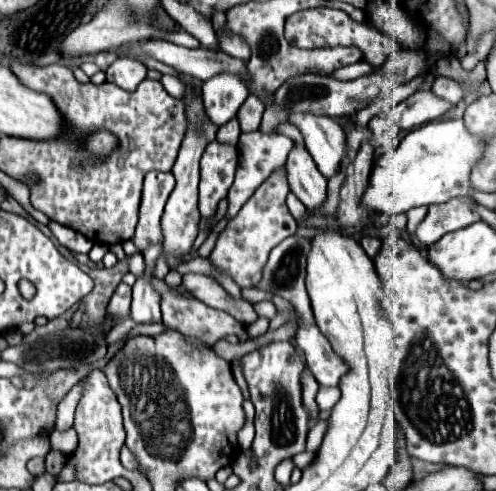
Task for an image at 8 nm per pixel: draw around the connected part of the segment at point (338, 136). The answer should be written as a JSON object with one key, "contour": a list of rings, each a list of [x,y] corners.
{"contour":[[[292,113],[288,121],[298,127],[320,173],[330,179],[336,169],[340,169],[340,161],[344,159],[346,137],[342,127],[332,117],[318,117],[312,113]]]}

